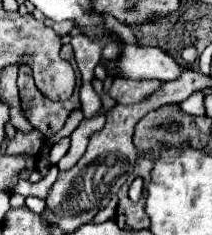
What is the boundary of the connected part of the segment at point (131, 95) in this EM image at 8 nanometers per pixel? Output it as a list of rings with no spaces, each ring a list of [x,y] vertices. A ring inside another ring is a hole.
[[[115,77],[113,85],[109,89],[109,95],[117,101],[117,103],[137,103],[141,99],[145,99],[145,95],[149,95],[149,91],[155,91],[157,87],[161,87],[159,81],[133,81],[133,79],[125,79],[125,77]]]

